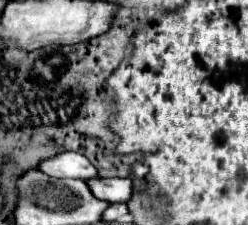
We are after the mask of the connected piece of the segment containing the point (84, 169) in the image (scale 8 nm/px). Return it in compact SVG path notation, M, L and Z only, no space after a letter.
M60 152L52 158L46 158L38 164L38 168L52 178L96 178L96 168L78 152Z

